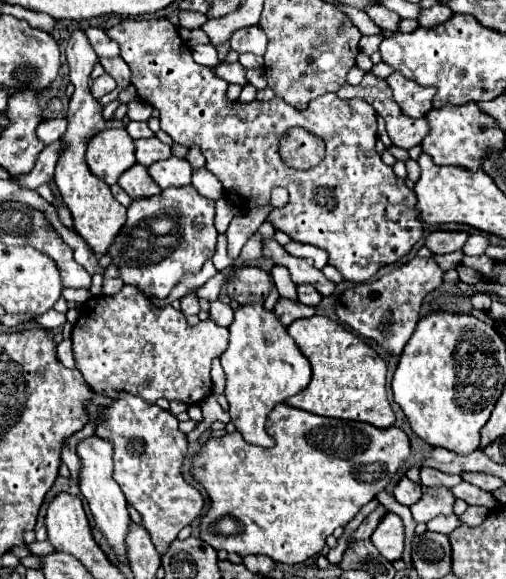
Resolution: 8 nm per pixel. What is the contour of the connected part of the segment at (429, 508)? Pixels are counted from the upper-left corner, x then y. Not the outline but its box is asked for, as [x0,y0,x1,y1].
[410,487,454,523]

